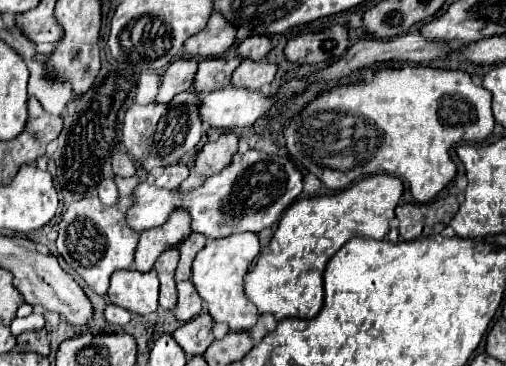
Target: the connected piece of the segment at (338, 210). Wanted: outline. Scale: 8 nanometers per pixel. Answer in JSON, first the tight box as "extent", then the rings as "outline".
{"extent":[244,173,404,319],"outline":[[[378,173],[374,177],[362,177],[362,181],[356,181],[352,187],[338,191],[331,195],[318,195],[308,199],[298,199],[292,203],[286,213],[282,215],[278,229],[274,231],[270,245],[266,251],[262,251],[254,263],[254,267],[244,277],[244,293],[246,297],[258,307],[260,313],[272,313],[276,319],[296,317],[296,319],[312,319],[324,303],[324,283],[322,275],[326,269],[326,263],[330,257],[352,237],[372,237],[372,239],[384,239],[388,233],[388,223],[394,217],[394,209],[402,197],[404,185],[398,177]]]}

